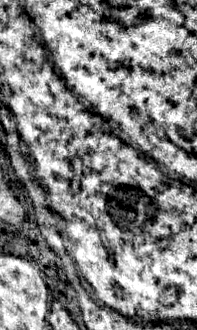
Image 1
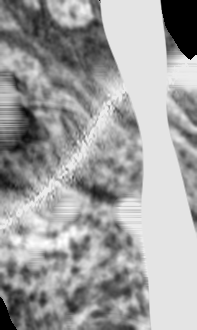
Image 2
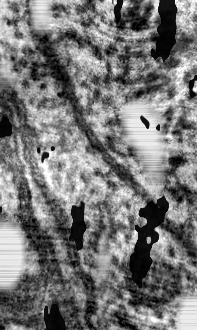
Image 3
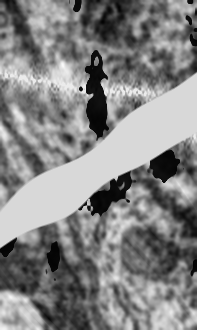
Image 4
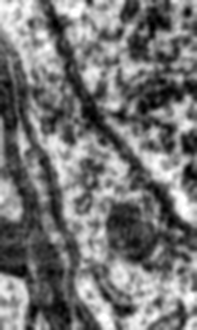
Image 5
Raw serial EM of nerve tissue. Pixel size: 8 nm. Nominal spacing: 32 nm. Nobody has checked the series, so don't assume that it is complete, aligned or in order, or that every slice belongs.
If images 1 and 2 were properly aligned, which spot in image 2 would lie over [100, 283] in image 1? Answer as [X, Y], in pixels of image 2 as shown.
[9, 50]

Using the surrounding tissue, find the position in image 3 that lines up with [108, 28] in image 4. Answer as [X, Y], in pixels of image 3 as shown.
[146, 84]

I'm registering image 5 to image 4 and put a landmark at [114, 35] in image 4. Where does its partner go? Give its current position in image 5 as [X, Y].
[144, 51]

